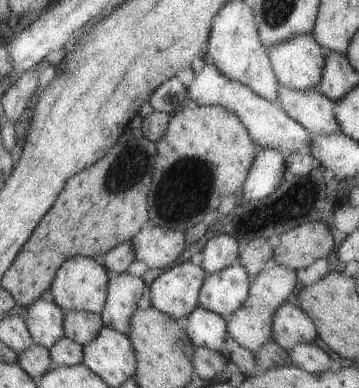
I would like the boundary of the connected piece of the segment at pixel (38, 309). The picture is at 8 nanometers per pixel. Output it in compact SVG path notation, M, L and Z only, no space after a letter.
M43 296L27 308L25 322L33 343L50 349L63 335L65 310L55 301L49 302Z

